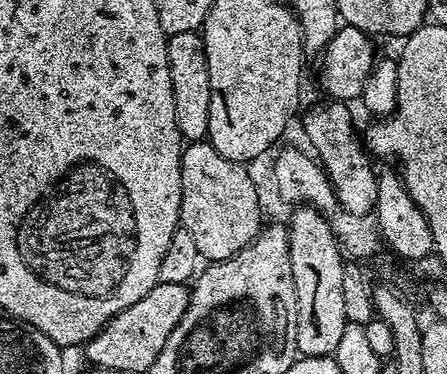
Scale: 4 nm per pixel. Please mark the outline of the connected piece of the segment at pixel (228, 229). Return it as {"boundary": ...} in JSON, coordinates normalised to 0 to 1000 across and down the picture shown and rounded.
{"boundary":[[[425,380],[407,401],[407,572],[405,607],[430,626],[445,687],[461,701],[517,695],[546,658],[575,636],[591,599],[584,551],[575,545],[573,505],[550,463],[548,436],[501,422],[468,380]]]}

